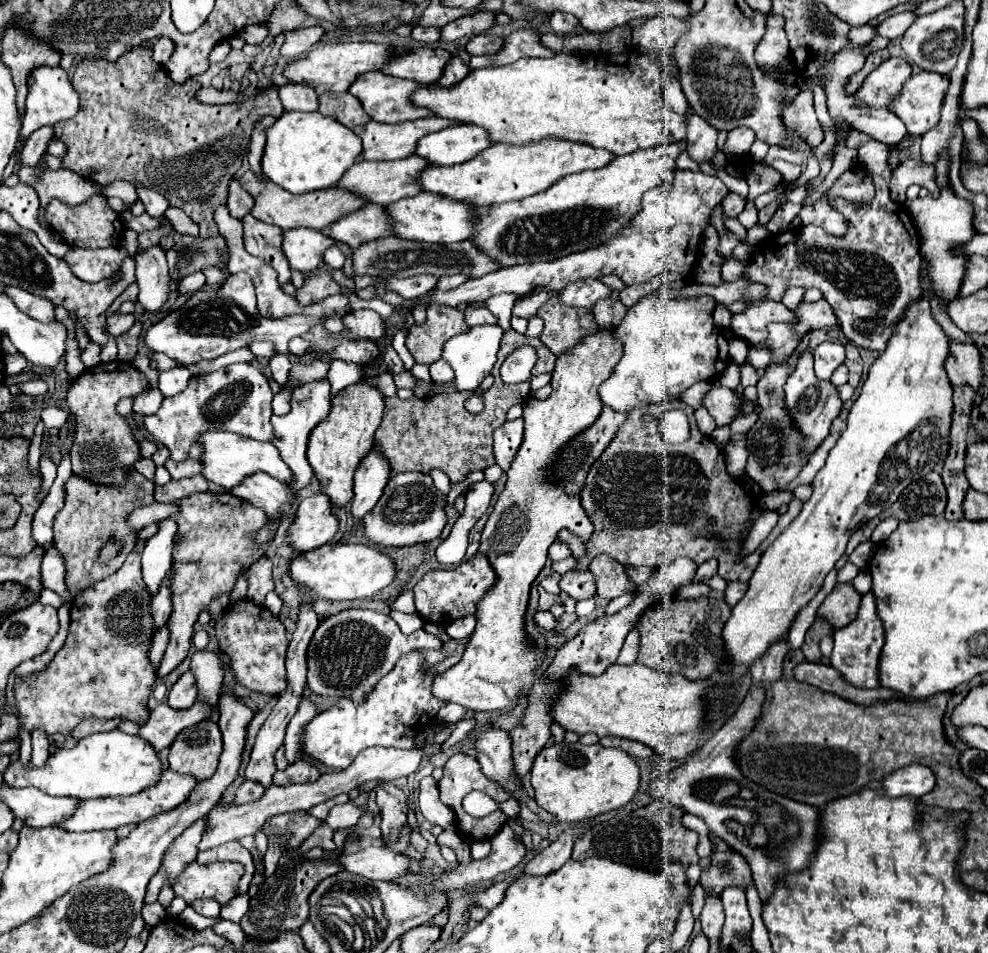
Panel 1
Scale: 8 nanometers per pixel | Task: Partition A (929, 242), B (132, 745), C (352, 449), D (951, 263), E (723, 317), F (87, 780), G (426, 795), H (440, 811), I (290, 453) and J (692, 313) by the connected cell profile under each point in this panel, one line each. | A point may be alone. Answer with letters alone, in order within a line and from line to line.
A D
B F
C
E
G H
I
J

